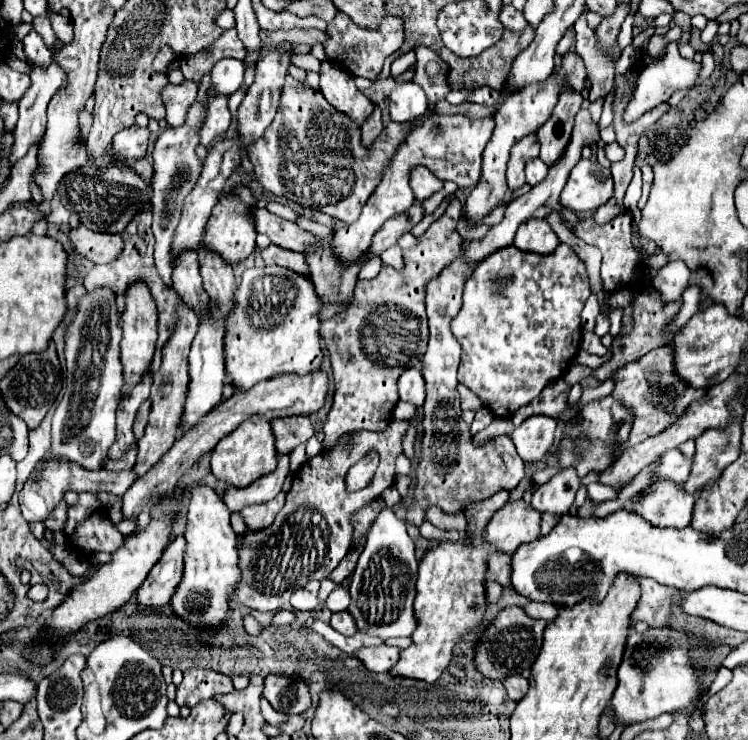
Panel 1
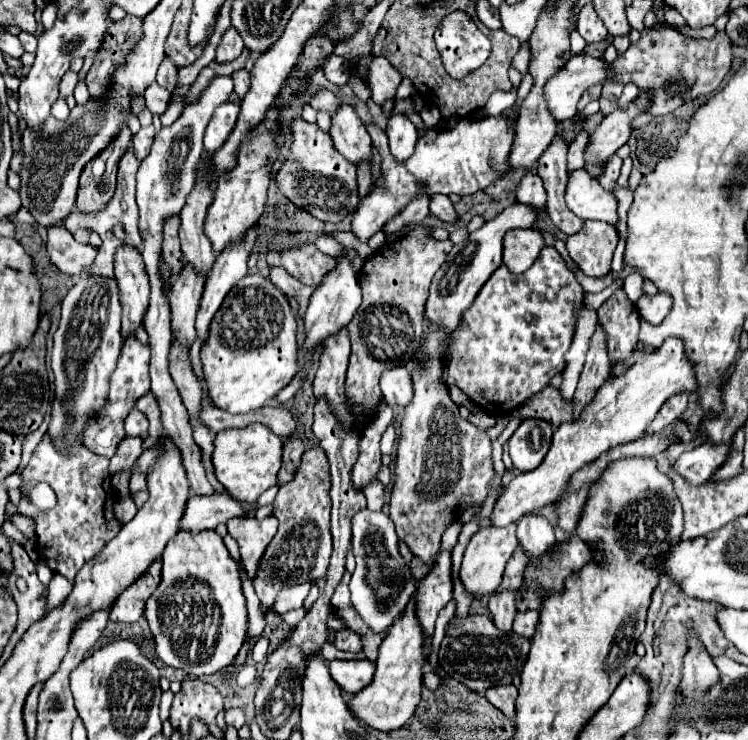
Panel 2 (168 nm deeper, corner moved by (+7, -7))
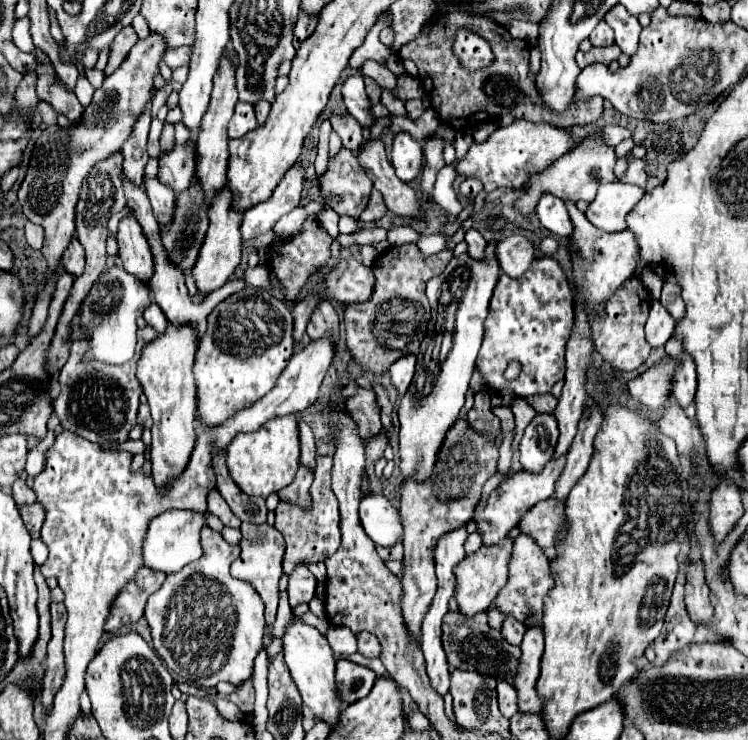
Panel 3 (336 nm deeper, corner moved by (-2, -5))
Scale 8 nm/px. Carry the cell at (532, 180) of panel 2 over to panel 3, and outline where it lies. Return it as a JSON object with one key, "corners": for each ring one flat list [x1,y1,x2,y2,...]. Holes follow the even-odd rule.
{"corners":[[546,194,540,198,538,202,538,218,542,222,542,226,546,230,550,230,552,234,556,236,562,236,562,238,570,238,572,236,572,222,570,222,570,216,568,216,568,210,564,206,562,200]]}

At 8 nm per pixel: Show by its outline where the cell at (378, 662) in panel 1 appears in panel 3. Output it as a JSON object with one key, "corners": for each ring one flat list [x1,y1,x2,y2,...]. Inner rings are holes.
{"corners":[[340,658,336,662,336,682,342,706,350,706,356,700,368,696,374,686,374,680,376,674,364,666,358,666,346,658]]}

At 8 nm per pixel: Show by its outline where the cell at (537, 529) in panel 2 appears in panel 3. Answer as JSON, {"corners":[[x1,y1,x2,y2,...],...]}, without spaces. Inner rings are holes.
{"corners":[[520,534,514,542,514,550,510,558,510,578,506,586,498,592,494,600,494,608,502,612,504,616,516,618,528,628,540,626,542,624,542,600,552,586,554,586,554,580,550,574,550,560,544,556,542,548,538,548,530,536]]}

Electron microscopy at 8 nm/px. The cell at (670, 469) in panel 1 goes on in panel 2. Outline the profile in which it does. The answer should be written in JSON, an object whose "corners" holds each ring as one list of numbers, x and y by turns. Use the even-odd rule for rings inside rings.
{"corners":[[701,444,691,450,685,450,673,464,673,472,685,476,689,484,703,484,711,478,711,474,725,462,729,444]]}

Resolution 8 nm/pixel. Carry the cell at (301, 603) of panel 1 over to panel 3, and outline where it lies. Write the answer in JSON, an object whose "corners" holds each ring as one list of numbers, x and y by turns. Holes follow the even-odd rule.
{"corners":[[296,566,288,582,290,606,296,608,302,602,310,602,314,598,314,592,316,592,316,578,310,574,306,566]]}

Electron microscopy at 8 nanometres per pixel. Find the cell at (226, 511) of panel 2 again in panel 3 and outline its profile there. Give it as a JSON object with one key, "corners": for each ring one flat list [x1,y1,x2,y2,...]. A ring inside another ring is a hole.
{"corners":[[166,510,158,518,154,518,148,526,148,532,142,544,144,566,150,570,172,574,172,572,182,570,186,564,198,560,202,556,200,530,204,526,206,526,204,514,194,514,190,510]]}

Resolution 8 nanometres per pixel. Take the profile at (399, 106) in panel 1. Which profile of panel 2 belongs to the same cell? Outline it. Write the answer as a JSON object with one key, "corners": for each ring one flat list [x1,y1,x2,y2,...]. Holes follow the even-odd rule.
{"corners":[[395,112,391,114,389,122,387,122,387,136,389,136,389,148,391,154,395,156,395,160,405,162,415,148,415,142,419,138,415,124,409,120,409,116,403,112]]}

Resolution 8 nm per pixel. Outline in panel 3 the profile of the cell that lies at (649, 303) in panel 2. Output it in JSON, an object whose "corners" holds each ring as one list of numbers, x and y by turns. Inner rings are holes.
{"corners":[[654,302,650,308,650,316,646,322,646,340,652,348,664,346,668,338,674,334,674,320,664,310,660,302]]}

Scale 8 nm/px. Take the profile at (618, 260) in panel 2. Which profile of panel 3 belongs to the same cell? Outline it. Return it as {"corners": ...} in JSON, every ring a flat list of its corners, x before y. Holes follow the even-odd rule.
{"corners":[[620,180,602,184,596,198,590,202,586,218,604,232,626,230,626,216,644,196,644,190,636,184,624,184]]}

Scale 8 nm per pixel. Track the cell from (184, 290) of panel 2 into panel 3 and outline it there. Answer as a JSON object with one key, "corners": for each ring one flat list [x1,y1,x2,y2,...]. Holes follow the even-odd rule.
{"corners":[[224,184,222,190,214,196,214,202,210,208,210,228,208,228,206,240,200,248,198,262,192,268,192,274,198,282,198,292,210,294,210,292,218,290,220,286,226,284,230,274,240,264,240,250,242,250,240,222,242,222,242,214,238,214,238,210,230,210,230,190,226,190,226,184]]}

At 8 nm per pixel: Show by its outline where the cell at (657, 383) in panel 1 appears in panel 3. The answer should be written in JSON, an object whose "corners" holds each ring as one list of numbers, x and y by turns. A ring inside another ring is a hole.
{"corners":[[686,354,682,365,678,368,678,374,674,374,674,396,682,408,686,408,696,394,696,367,694,360]]}

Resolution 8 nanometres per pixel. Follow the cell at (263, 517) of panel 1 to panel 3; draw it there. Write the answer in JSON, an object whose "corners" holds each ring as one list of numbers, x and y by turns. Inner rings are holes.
{"corners":[[242,522,242,554,234,560,230,572,238,580,246,580,254,586,254,590,260,594,264,606,266,606,266,622,272,624,276,620,276,608,278,608,278,582,282,576,282,556,284,556,284,538,282,534,270,526,270,524,246,524]]}

